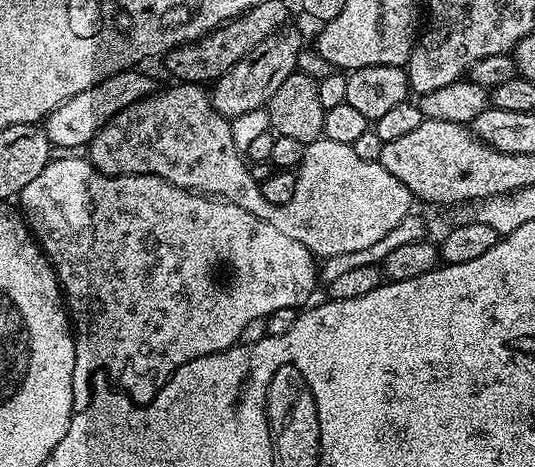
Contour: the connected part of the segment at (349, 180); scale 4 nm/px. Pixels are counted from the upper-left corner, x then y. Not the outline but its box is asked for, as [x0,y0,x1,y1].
[86,82,413,260]

